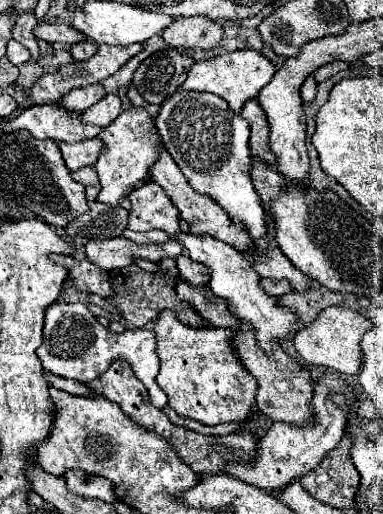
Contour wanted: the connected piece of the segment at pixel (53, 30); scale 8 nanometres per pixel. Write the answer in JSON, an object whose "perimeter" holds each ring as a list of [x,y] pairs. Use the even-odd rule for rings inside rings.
{"perimeter":[[[42,22],[32,32],[34,32],[34,36],[38,40],[46,40],[50,44],[62,42],[66,46],[72,46],[72,44],[76,44],[80,40],[86,40],[86,36],[80,36],[80,32],[76,32],[68,24],[48,24],[48,22]]]}

